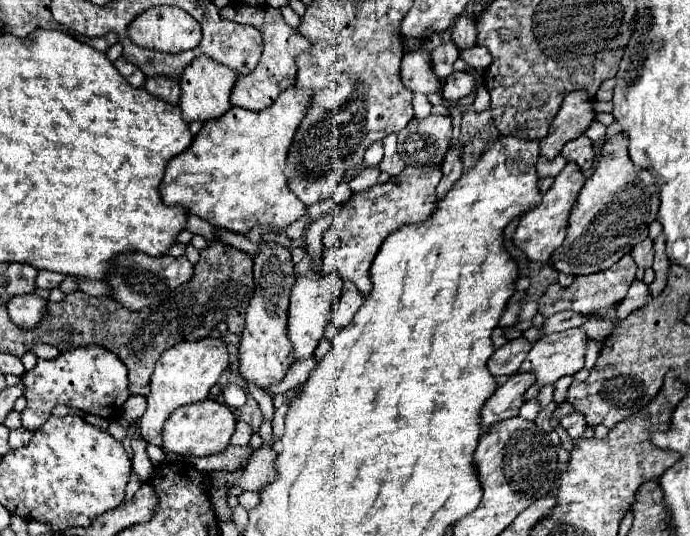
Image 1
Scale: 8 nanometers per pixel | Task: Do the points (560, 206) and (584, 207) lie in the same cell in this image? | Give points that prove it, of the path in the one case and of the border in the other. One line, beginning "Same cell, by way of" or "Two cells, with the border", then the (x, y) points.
Two cells, with the border (549, 262), (552, 253), (564, 242), (569, 214), (576, 202), (580, 189), (584, 186), (585, 179)

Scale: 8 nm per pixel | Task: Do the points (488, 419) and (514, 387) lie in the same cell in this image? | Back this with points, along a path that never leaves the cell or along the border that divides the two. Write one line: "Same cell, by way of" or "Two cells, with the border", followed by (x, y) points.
Same cell, by way of (486, 411)

